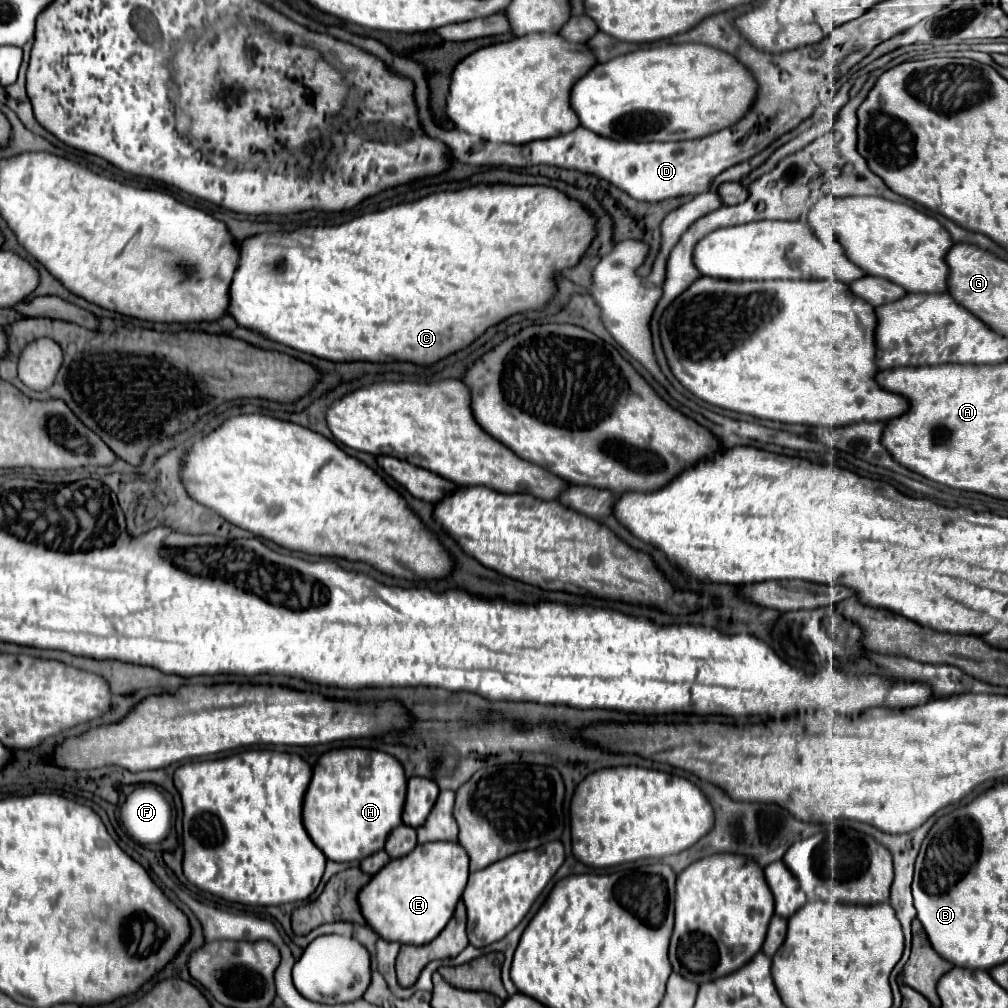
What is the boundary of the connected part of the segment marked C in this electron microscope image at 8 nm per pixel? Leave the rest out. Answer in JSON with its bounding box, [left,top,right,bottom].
[228,186,596,366]

